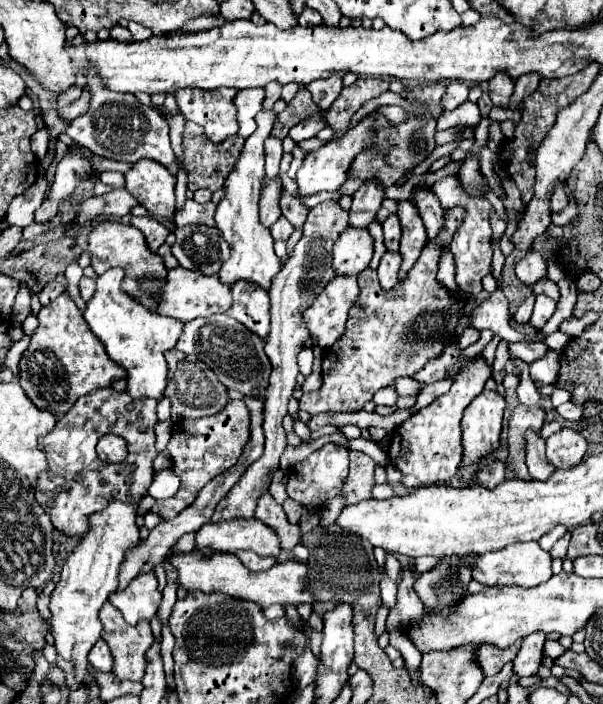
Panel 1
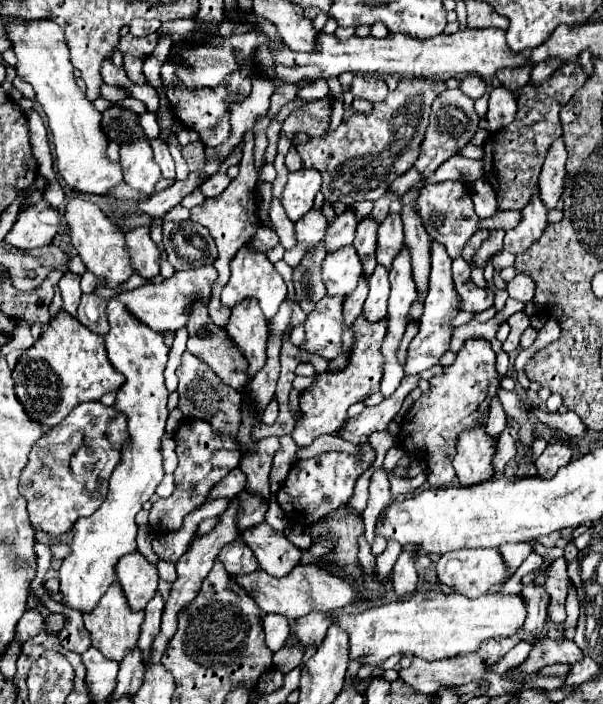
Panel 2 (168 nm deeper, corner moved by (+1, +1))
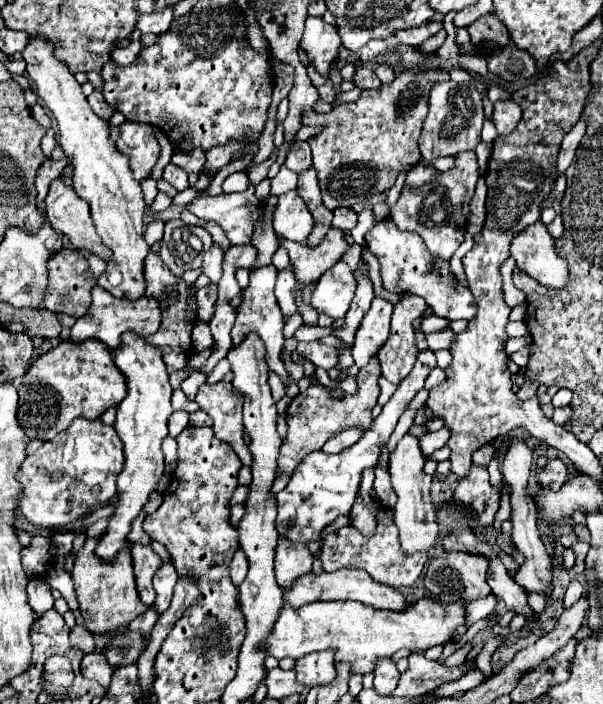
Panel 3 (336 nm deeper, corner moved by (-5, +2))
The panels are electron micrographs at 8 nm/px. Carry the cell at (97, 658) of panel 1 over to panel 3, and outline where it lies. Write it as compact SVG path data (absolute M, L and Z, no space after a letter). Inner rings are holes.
M91 652L91 654L85 654L83 664L81 664L81 672L87 678L97 680L103 688L107 688L109 682L111 682L111 676L115 672L115 668L107 662L107 656L103 652Z

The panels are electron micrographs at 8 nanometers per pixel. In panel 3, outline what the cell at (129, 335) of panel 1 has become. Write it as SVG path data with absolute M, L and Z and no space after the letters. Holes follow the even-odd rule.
M125 332L121 336L121 346L113 352L115 366L123 372L127 378L127 396L117 406L117 418L115 418L115 430L123 442L125 452L125 468L117 476L117 502L113 504L113 516L107 520L107 530L99 536L95 554L103 562L113 562L117 554L123 548L129 548L127 534L131 530L133 520L141 514L143 506L147 504L151 492L157 490L157 484L163 476L163 452L161 442L169 434L167 422L173 414L171 408L171 384L169 374L163 362L161 348L153 348L153 344L147 344L145 338L141 338L137 332Z

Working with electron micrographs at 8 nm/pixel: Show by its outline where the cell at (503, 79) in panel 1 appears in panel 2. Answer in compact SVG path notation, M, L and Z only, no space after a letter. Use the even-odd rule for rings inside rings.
M495 87L491 91L489 111L487 111L487 121L489 121L491 133L497 133L503 127L507 127L515 119L515 113L517 113L515 95L511 91L507 91L505 87Z

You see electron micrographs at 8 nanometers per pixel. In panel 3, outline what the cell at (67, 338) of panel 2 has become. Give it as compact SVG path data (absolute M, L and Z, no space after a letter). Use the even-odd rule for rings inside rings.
M67 338L29 364L29 370L23 374L21 386L19 386L19 414L17 416L21 420L21 426L25 428L25 434L39 440L53 440L59 432L69 428L69 424L75 418L79 416L85 416L89 420L99 418L109 406L117 406L125 398L125 394L127 394L125 376L113 364L111 350L105 348L101 340L89 338L85 342L75 344Z

